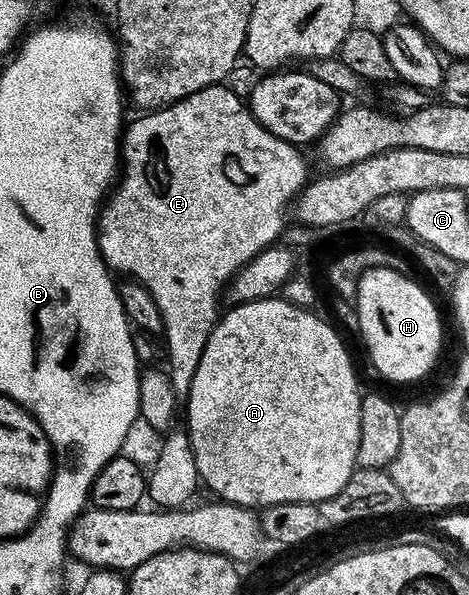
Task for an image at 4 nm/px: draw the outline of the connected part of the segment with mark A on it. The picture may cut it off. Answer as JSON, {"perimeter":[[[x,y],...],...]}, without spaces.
{"perimeter":[[[281,296],[263,298],[257,302],[241,302],[231,307],[228,315],[217,321],[212,335],[206,340],[202,360],[198,360],[198,372],[186,395],[188,401],[188,426],[186,433],[194,448],[194,460],[198,464],[200,481],[213,490],[217,499],[231,502],[234,506],[245,508],[263,508],[287,502],[326,501],[334,492],[342,492],[342,484],[350,480],[352,471],[357,469],[358,432],[360,431],[360,400],[362,389],[356,383],[356,370],[352,367],[352,358],[344,347],[342,339],[336,335],[332,326],[327,326],[311,309],[304,309],[286,301]]]}

